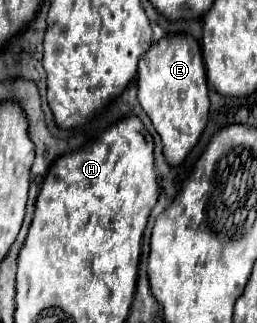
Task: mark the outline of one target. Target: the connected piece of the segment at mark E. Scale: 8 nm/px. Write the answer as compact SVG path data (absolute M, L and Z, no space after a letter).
M185 32L161 38L139 60L137 88L137 100L161 136L165 160L171 166L179 166L199 140L209 114L207 78L199 42Z

